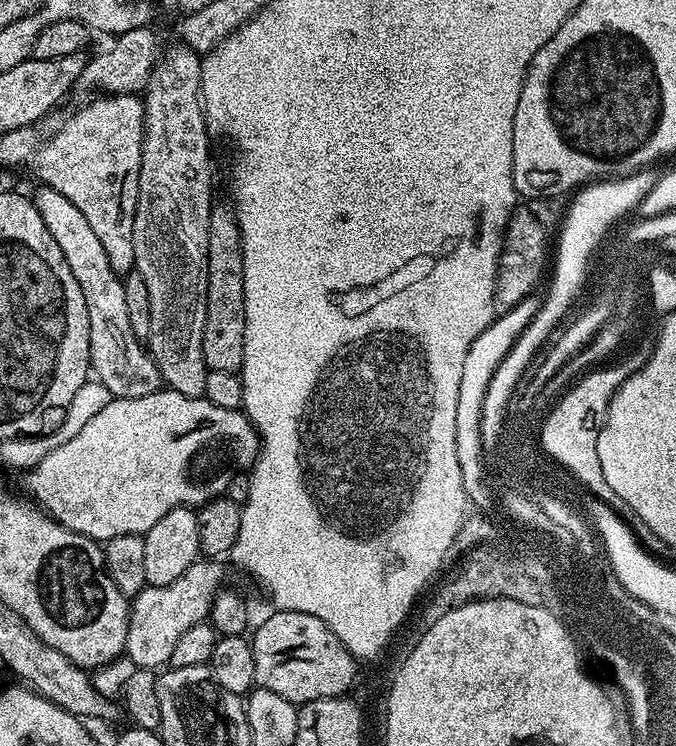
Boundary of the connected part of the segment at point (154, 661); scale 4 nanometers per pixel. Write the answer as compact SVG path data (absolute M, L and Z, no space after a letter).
M200 558L197 559L196 563L191 564L186 570L186 574L182 574L182 578L178 578L174 582L170 582L170 586L146 586L139 594L131 597L130 607L128 610L128 634L126 642L124 643L124 651L126 653L127 659L133 660L140 670L160 670L168 664L168 659L170 658L170 653L174 651L175 644L178 643L178 634L183 634L184 631L190 630L190 626L195 624L205 623L209 619L210 613L212 611L212 600L216 597L217 592L221 591L222 583L220 584L220 579L223 578L224 572L219 568L217 561L212 558Z

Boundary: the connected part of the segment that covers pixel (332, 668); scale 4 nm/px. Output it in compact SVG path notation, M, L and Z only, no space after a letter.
M279 610L271 613L273 616L268 616L260 625L255 628L250 636L252 653L254 654L254 674L256 675L256 684L266 690L272 690L276 694L280 694L282 698L288 699L295 706L305 704L311 700L321 700L322 698L330 698L331 696L341 696L346 690L346 686L357 681L358 675L358 660L357 657L350 654L350 650L346 650L346 646L342 646L342 642L338 642L338 638L328 627L318 618L314 618L310 614L302 614L301 612L281 612Z

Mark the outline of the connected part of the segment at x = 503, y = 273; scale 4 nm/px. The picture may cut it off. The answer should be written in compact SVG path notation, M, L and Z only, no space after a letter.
M518 206L508 219L504 231L504 249L496 269L494 310L497 316L505 316L518 302L533 295L547 260L549 263L550 244L548 248L548 236L543 224L530 209Z

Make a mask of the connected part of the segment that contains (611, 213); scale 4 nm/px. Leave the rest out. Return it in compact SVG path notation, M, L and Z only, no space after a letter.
M639 175L621 176L611 180L601 180L594 184L589 184L575 193L576 201L572 204L572 209L568 212L568 217L564 220L564 229L560 232L560 245L554 248L554 264L556 260L556 273L552 276L552 285L544 296L543 306L540 308L540 314L527 325L530 334L534 330L541 328L545 322L553 321L555 318L561 318L565 313L565 305L571 305L573 295L577 293L578 286L581 283L581 272L584 272L585 256L588 256L589 249L597 241L597 237L604 231L605 225L613 220L613 217L620 216L628 205L633 201L639 200L640 196L646 198L646 194L652 188L652 180L640 181Z

